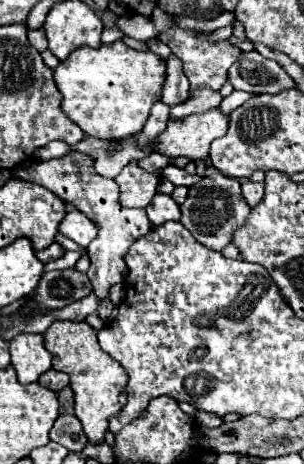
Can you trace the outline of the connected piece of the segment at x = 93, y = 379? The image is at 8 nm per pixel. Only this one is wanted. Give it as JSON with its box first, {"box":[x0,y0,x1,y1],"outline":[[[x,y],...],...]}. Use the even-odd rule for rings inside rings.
{"box":[44,320,126,444],"outline":[[[56,320],[54,324],[50,324],[50,328],[44,332],[44,346],[52,352],[52,366],[54,370],[66,372],[70,376],[70,386],[74,390],[74,400],[76,400],[76,416],[84,426],[84,434],[88,436],[90,442],[94,444],[102,444],[104,436],[108,432],[108,422],[112,416],[118,416],[122,412],[122,408],[126,406],[126,370],[122,368],[122,364],[118,364],[108,352],[104,352],[98,344],[96,338],[96,330],[90,328],[86,322],[84,324],[74,324],[70,320]]]}

